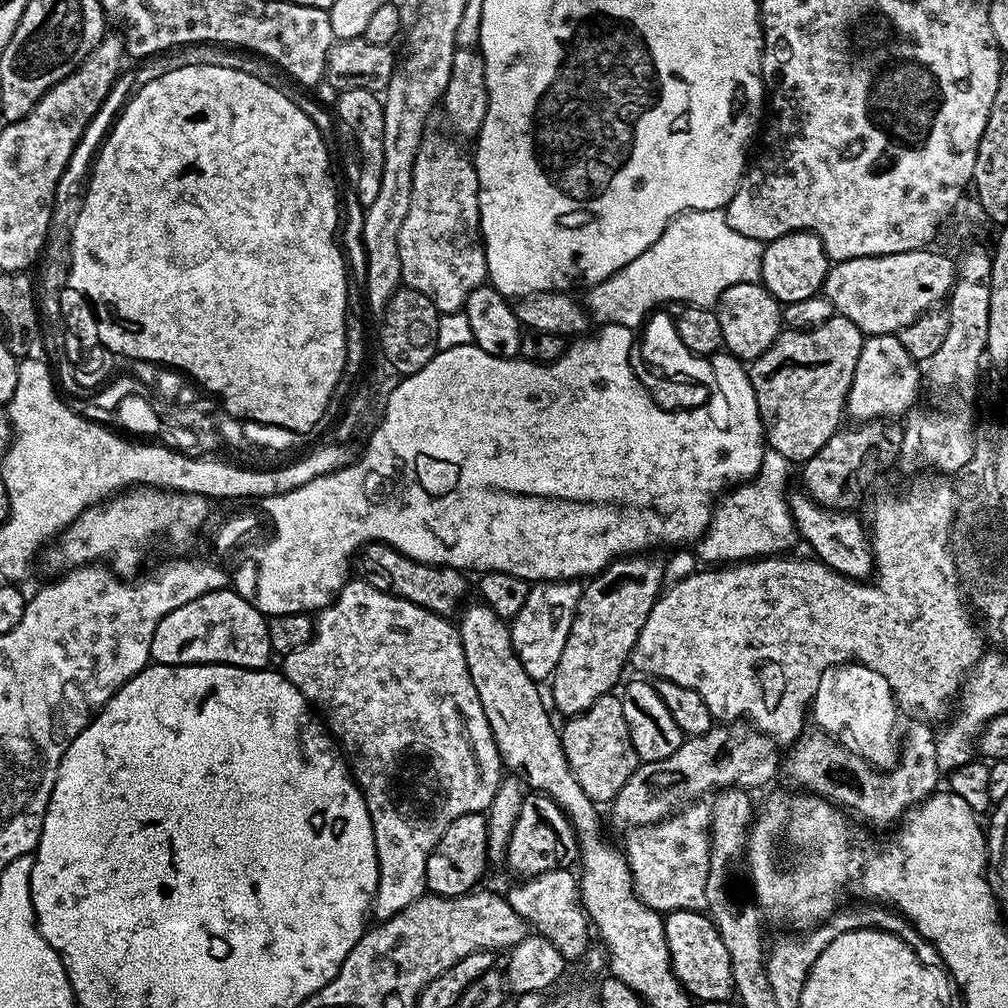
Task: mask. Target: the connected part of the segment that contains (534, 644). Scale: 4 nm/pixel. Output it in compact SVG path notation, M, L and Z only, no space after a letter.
M574 580L533 583L526 594L522 610L518 610L518 614L510 621L512 649L516 651L518 662L522 662L522 670L526 670L532 680L544 682L551 677L566 645L567 635L570 634L581 589L581 585Z

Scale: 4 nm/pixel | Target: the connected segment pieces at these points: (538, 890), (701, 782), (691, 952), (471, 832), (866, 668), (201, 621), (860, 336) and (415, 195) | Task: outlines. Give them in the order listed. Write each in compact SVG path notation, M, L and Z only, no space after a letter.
M567 867L555 868L521 879L516 882L520 884L514 885L506 892L506 899L528 925L556 947L558 954L562 954L565 961L572 962L579 956L581 959L590 947L590 921L588 913L584 911L584 905L580 902L577 873L568 871L572 870Z
M713 726L706 734L687 737L670 758L641 763L626 786L618 790L610 809L627 826L657 824L704 798L707 792L712 794L734 786L755 790L770 783L776 771L779 773L782 768L782 752L779 751L776 741L765 732L757 732L748 726Z
M674 911L664 919L664 933L670 950L672 969L685 991L697 1001L727 1000L735 991L728 951L712 918L704 912Z
M471 812L462 818L454 818L426 858L424 887L433 896L462 896L477 887L476 882L489 864L488 823L485 817L481 813Z
M845 657L825 664L824 674L818 680L813 705L828 706L817 725L828 734L844 737L852 750L879 770L890 770L899 761L899 745L896 744L896 726L899 714L909 713L909 707L900 700L896 685L885 673L874 668L860 657Z
M231 587L219 588L216 592L207 592L190 602L186 602L186 606L178 606L178 610L170 610L170 614L166 614L166 618L162 618L162 622L158 622L158 630L154 630L154 638L150 642L151 659L157 664L229 664L230 666L238 666L239 668L267 669L269 667L268 659L273 659L274 656L272 647L270 646L268 617L253 606L251 599L247 595L239 596L238 593L232 591Z
M829 315L829 320L821 322L817 328L804 328L801 332L781 331L780 337L776 339L766 351L758 357L757 360L751 361L750 375L752 385L754 386L754 394L758 398L758 414L760 421L764 427L764 438L769 449L777 451L789 460L789 462L803 462L814 458L814 454L818 454L818 450L822 450L822 446L826 446L826 442L830 442L830 438L835 432L840 431L842 421L845 419L846 409L848 406L848 391L850 390L850 382L854 382L854 370L858 366L858 358L862 354L862 346L865 342L865 335L858 330L858 326L854 326L854 322L850 322L850 318L845 316Z
M428 134L425 135L424 140L421 142L418 158L414 162L414 186L410 190L410 210L406 210L406 219L402 221L402 230L398 230L398 258L400 259L403 287L413 288L421 294L426 294L426 297L430 298L440 314L446 314L446 312L459 313L471 292L488 280L488 263L484 253L484 238L480 234L480 183L478 182L476 165L473 157L469 153L467 156L455 144L457 141L451 135L448 136L432 136L432 134Z

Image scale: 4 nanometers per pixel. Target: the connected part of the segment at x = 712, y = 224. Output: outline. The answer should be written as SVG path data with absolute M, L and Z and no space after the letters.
M698 210L684 212L675 216L662 230L658 242L650 246L650 250L642 250L634 262L622 266L610 278L601 284L594 284L587 289L586 307L597 321L605 324L621 324L636 330L645 323L646 317L661 306L668 306L671 300L681 300L680 304L711 309L720 300L720 295L730 286L754 284L760 280L762 270L762 254L764 244L754 238L746 238L746 234L738 234L734 226L730 226L727 215L721 210Z

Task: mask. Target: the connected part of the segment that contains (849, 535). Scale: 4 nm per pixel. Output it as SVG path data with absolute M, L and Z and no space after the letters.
M797 490L787 497L789 510L799 532L799 539L812 547L811 555L828 568L833 568L840 576L849 580L867 581L874 572L872 541L869 533L860 525L860 520L852 512L835 512L833 508L823 508L808 497L808 493Z

